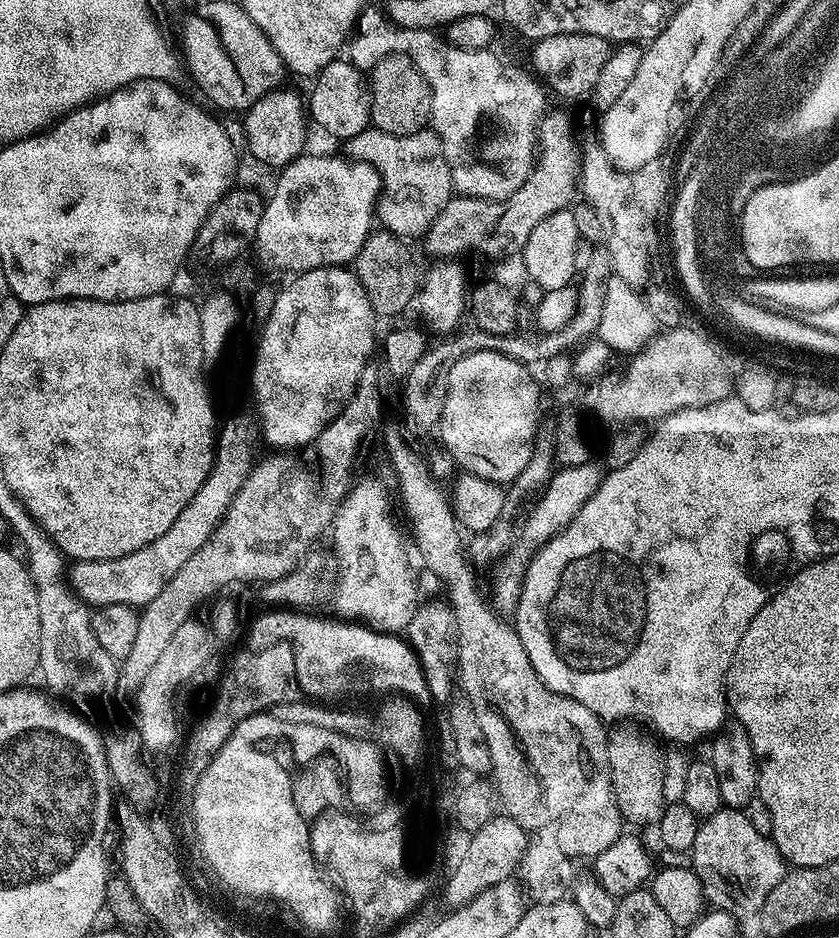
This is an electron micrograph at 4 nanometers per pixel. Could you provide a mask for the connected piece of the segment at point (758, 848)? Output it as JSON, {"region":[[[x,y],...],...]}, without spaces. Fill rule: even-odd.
{"region":[[[723,807],[713,816],[701,819],[698,838],[694,838],[691,869],[700,880],[705,901],[712,908],[721,908],[723,912],[729,912],[731,916],[737,918],[755,917],[766,902],[766,898],[770,898],[770,890],[774,890],[774,886],[782,882],[786,871],[786,861],[771,838],[758,834],[758,830],[754,830],[747,811]]]}

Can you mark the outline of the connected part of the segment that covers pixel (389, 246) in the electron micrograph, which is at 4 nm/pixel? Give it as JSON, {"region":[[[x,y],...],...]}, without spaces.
{"region":[[[373,230],[366,238],[362,250],[358,250],[354,261],[354,271],[362,290],[366,290],[366,298],[370,298],[370,306],[377,317],[400,316],[408,307],[413,307],[418,296],[418,272],[416,276],[416,264],[412,261],[412,256],[408,253],[408,248],[403,239],[395,236],[387,230]]]}

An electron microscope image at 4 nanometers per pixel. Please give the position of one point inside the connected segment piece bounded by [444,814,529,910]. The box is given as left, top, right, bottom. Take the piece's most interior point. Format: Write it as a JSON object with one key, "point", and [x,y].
{"point":[494,851]}

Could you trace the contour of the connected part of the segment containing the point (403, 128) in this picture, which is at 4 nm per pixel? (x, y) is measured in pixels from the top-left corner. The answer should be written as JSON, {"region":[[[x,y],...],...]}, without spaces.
{"region":[[[384,54],[370,69],[370,87],[372,90],[371,127],[386,134],[405,136],[425,131],[432,118],[432,91],[418,66],[403,54]]]}

